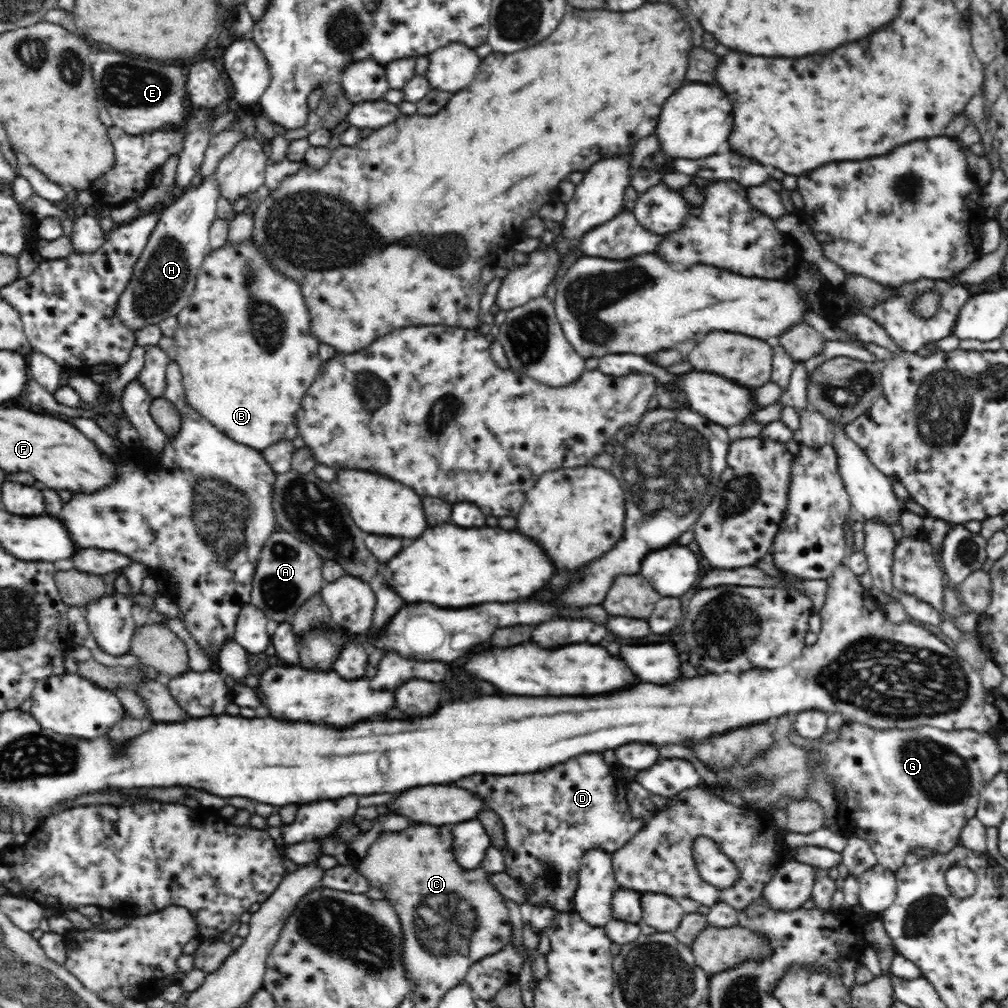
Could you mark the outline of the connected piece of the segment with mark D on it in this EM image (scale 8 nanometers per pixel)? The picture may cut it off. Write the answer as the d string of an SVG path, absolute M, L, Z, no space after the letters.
M590 752L588 756L578 756L576 760L566 760L534 774L468 776L453 783L482 799L502 819L504 846L500 851L504 859L503 872L518 880L527 892L528 900L523 904L533 908L554 908L560 914L576 913L573 896L576 896L579 884L583 855L592 848L615 853L652 818L650 814L643 819L632 819L631 812L628 812L626 790L620 790L620 784L614 782L619 777L614 775L614 769L602 760L598 752Z

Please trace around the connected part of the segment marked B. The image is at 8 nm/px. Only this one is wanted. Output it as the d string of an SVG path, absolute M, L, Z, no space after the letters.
M247 238L242 240L242 242L236 242L236 244L226 242L220 249L211 248L204 257L196 278L194 292L192 292L188 304L184 306L176 317L178 319L178 326L176 326L173 336L177 344L175 359L179 364L180 371L182 371L182 384L185 394L187 394L187 404L204 416L210 424L215 426L225 436L250 448L262 451L272 446L272 444L276 444L279 440L284 439L286 429L291 424L294 424L296 414L301 408L301 402L304 396L306 396L306 392L308 392L308 387L318 376L322 362L318 355L320 342L311 336L311 316L309 316L307 304L303 296L301 296L301 287L298 288L298 284L292 284L292 280L284 278L282 274L276 276L271 262L261 252L259 244L253 244Z

